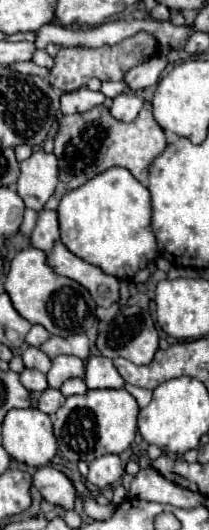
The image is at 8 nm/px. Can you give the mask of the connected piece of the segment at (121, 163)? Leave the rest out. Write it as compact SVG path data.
M145 103L141 113L135 121L123 123L111 117L109 111L105 111L105 105L97 105L91 111L75 113L59 119L59 129L55 135L55 157L59 161L59 185L53 193L53 197L47 201L45 209L57 209L61 197L79 185L87 183L95 175L103 173L109 167L125 167L133 173L133 177L145 185L149 175L149 165L161 149L165 149L167 139L165 131L157 125L151 113L151 103Z

